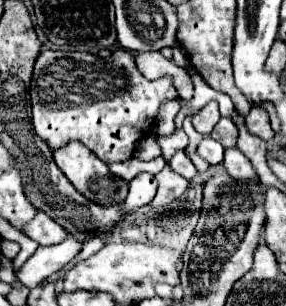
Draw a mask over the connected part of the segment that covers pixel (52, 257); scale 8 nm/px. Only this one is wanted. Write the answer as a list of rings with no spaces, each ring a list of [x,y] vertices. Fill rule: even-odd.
[[[68,235],[62,243],[50,245],[50,247],[38,247],[36,253],[24,263],[24,267],[16,273],[20,283],[28,289],[40,285],[46,277],[58,273],[64,269],[80,251],[84,241],[76,239],[74,235]]]

